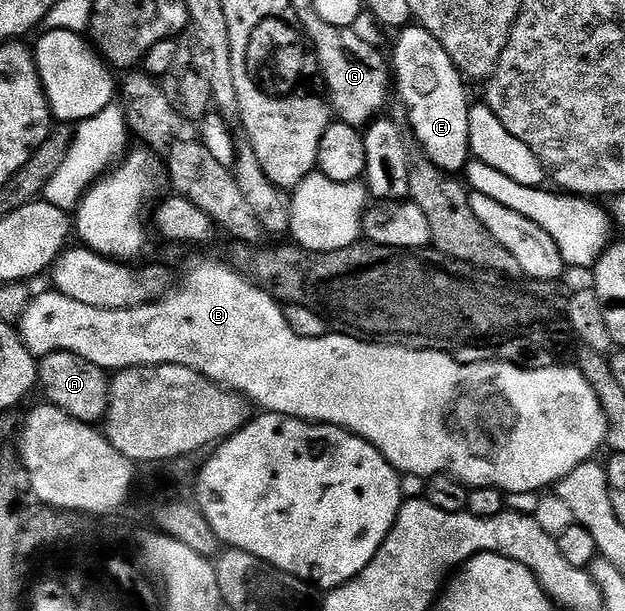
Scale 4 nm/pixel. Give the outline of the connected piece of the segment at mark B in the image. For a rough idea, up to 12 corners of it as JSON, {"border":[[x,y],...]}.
{"border":[[231,265],[129,309],[37,292],[37,359],[181,365],[366,439],[524,493],[591,461],[576,367],[306,339]]}

